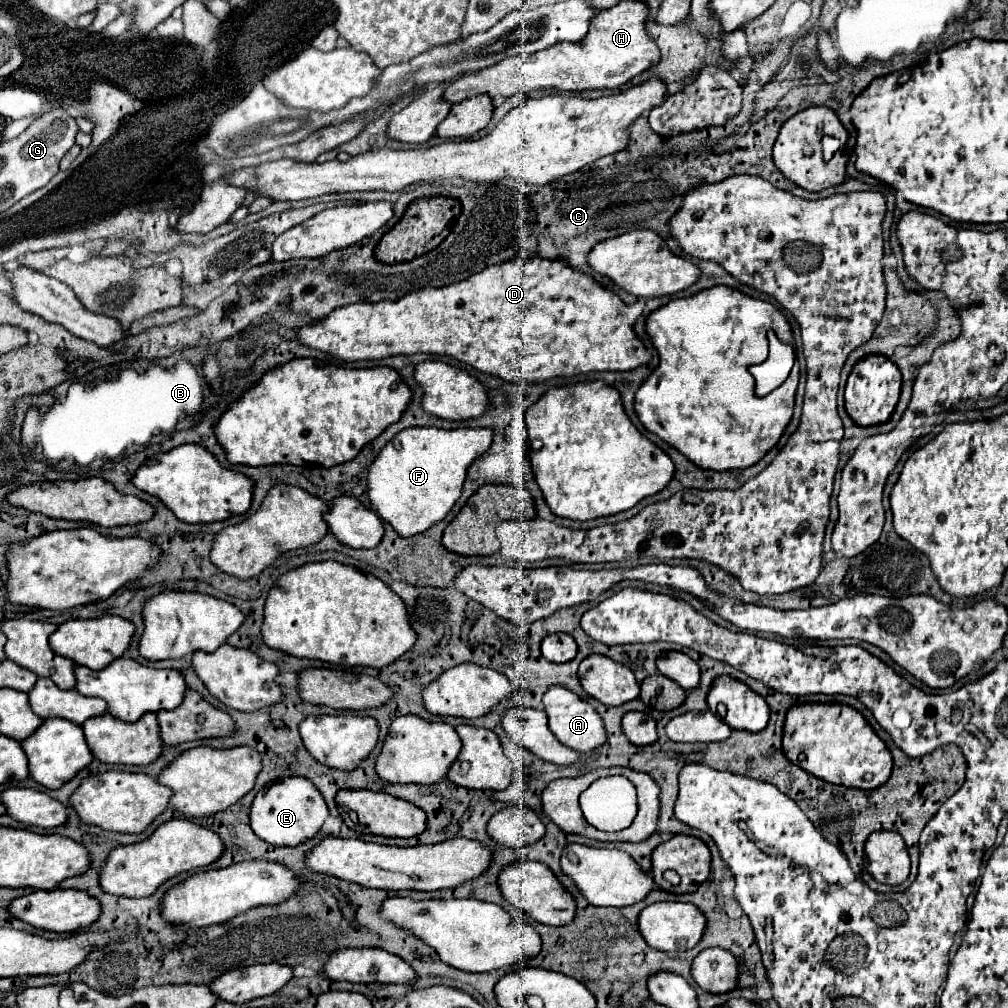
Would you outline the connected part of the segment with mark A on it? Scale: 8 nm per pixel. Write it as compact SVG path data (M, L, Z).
M551 686L543 694L543 710L549 718L551 732L567 748L573 748L575 752L589 752L605 742L605 726L603 726L601 716L571 690L567 690L563 686Z

